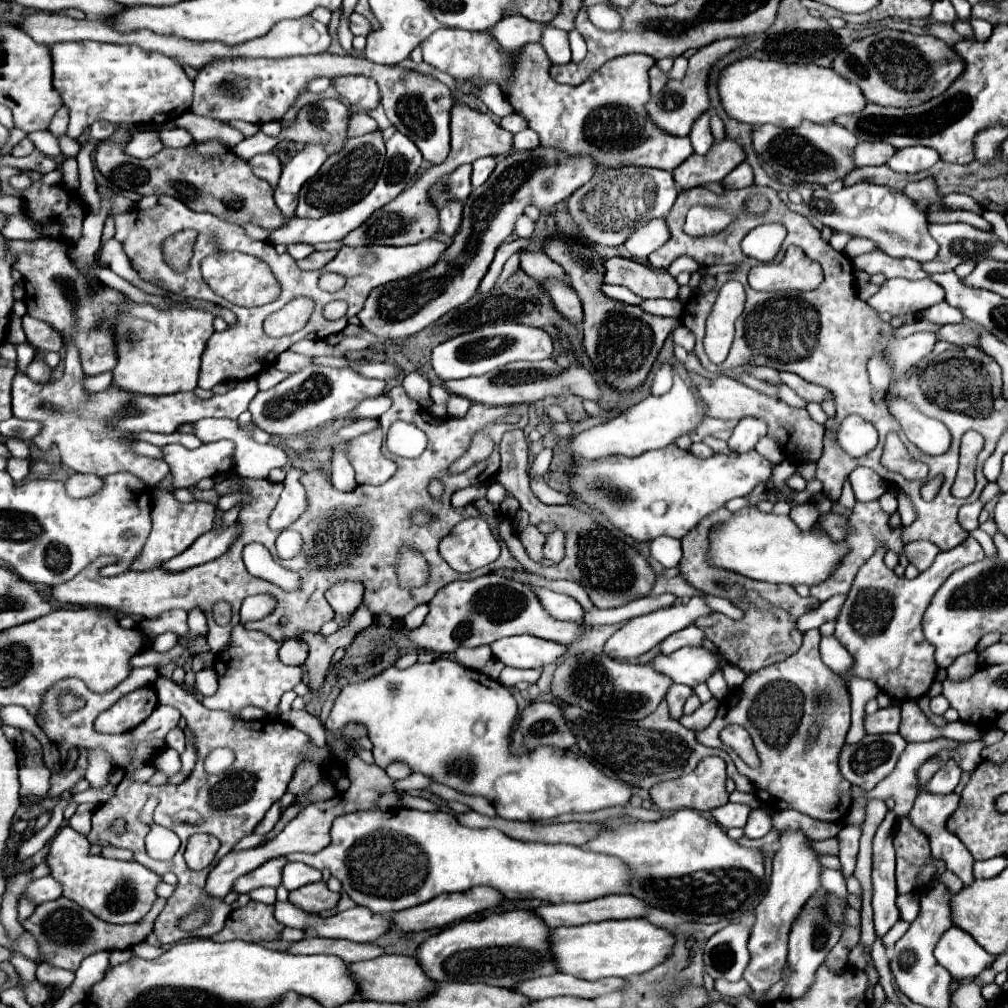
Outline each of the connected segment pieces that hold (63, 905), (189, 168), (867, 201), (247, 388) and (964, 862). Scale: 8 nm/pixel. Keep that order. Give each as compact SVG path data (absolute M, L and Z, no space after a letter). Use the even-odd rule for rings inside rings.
M59 897L55 901L47 901L47 903L35 907L33 915L23 923L23 927L39 943L39 951L41 951L39 961L47 961L55 967L73 967L73 971L77 971L81 961L97 951L131 949L133 945L141 943L153 931L153 923L159 917L159 913L163 911L163 907L165 907L165 899L157 897L155 905L143 917L143 921L139 921L135 925L113 925L113 923L105 923L105 921L97 919L89 911L83 911L75 901L71 901L67 897Z
M117 127L117 131L109 139L99 141L99 145L95 149L97 169L115 187L125 189L125 191L135 191L139 195L155 195L155 197L159 197L159 195L171 195L171 197L183 201L189 209L213 213L219 219L223 219L227 223L233 223L233 225L253 223L253 225L263 227L263 229L277 229L277 227L281 227L283 215L279 213L279 209L277 209L277 205L273 201L273 189L271 189L271 185L267 185L267 181L255 177L253 171L251 171L251 167L249 167L249 163L243 161L241 157L237 157L231 151L231 147L227 147L225 143L221 143L221 141L203 141L203 143L197 143L197 141L193 141L187 147L181 147L181 149L167 149L165 147L157 155L153 155L149 159L129 157L125 153L127 143L129 143L129 131L123 129L123 127Z
M857 183L853 187L843 187L837 193L829 193L825 187L817 187L811 197L811 213L825 227L873 239L879 249L891 257L911 257L925 263L933 261L939 251L938 243L927 233L925 213L917 209L911 199L889 191L883 185Z
M75 345L66 347L65 375L59 381L35 383L25 373L17 371L13 377L13 415L19 419L41 421L43 431L33 439L39 451L49 453L51 445L57 447L61 463L75 473L93 473L105 477L119 471L135 473L141 481L147 481L151 489L157 487L167 475L169 466L161 459L141 457L129 447L129 433L155 431L155 433L173 433L181 423L195 423L205 417L237 419L247 411L249 401L257 395L259 387L255 379L239 381L235 389L225 395L213 395L211 399L199 399L195 393L175 393L163 397L135 397L133 393L119 393L119 389L105 389L101 393L87 393L81 385L83 369ZM49 403L57 405L57 413L49 411ZM119 417L119 423L117 423Z
M921 791L919 797L915 799L913 809L909 811L909 821L911 821L919 831L923 831L923 833L927 835L929 845L931 845L931 853L933 853L935 857L943 859L943 861L947 863L947 869L953 871L953 873L965 883L965 887L967 887L967 885L971 885L971 883L975 881L975 877L973 877L973 863L975 863L975 859L971 857L971 853L967 851L967 848L959 838L953 835L953 833L947 829L947 825L945 825L947 819L949 819L949 815L957 809L957 805L959 805L959 797L957 797L955 793L951 793L949 797L935 797L935 795L931 795L931 793L923 793L923 791Z

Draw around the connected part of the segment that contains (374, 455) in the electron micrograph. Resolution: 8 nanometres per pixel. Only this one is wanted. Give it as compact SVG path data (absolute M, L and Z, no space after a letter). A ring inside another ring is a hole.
M381 427L371 431L369 435L359 435L353 441L349 441L349 461L355 469L355 479L359 485L367 483L367 485L383 485L397 469L397 465L391 459L385 459L381 453L381 443L383 443L383 433Z

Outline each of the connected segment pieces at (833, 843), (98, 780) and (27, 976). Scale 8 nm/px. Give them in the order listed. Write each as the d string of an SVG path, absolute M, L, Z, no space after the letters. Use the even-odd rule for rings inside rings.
M837 837L823 841L813 841L813 849L821 854L838 855L839 844Z
M101 749L91 751L89 767L87 767L87 773L85 773L85 779L89 781L91 789L103 789L107 785L107 775L111 773L111 769L113 769L111 761Z
M9 947L9 951L11 951L11 963L15 965L15 969L19 971L19 975L21 975L21 979L23 979L23 983L29 983L29 981L33 981L35 979L35 969L37 969L37 963L35 961L31 961L29 957L25 957L25 955L21 955L21 953L17 953L13 947Z

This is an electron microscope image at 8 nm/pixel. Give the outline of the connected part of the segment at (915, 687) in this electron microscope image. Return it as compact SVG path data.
M969 537L955 549L941 551L925 573L909 581L905 577L897 577L889 567L885 567L885 551L887 547L879 545L873 557L859 569L855 585L847 595L841 615L837 617L835 637L855 657L855 673L859 673L859 677L875 681L879 689L885 687L885 693L891 693L891 697L897 701L911 701L929 691L937 673L933 659L935 649L921 633L921 617L927 603L931 603L937 589L953 571L981 561L985 553L981 545Z

